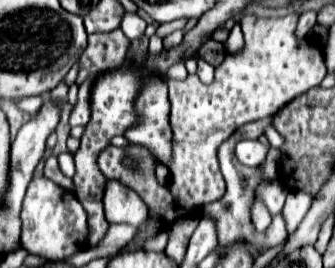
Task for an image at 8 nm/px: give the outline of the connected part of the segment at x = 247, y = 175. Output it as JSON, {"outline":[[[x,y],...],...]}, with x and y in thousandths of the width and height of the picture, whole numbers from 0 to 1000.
{"outline":[[[794,440],[794,448],[764,448],[764,455],[746,455],[746,463],[728,463],[716,470],[693,507],[666,530],[651,556],[651,597],[657,616],[657,642],[675,672],[675,724],[663,746],[627,761],[609,776],[609,799],[633,799],[645,813],[645,854],[651,881],[651,910],[657,918],[690,914],[716,892],[731,892],[764,925],[764,933],[782,933],[782,925],[818,925],[830,910],[842,910],[854,896],[854,858],[848,858],[848,821],[842,821],[842,799],[818,806],[806,851],[788,866],[788,873],[770,873],[752,836],[746,836],[746,769],[752,769],[752,716],[770,687],[764,672],[764,627],[734,627],[734,619],[716,619],[716,604],[701,586],[699,556],[704,537],[728,515],[770,515],[782,507],[788,478],[812,463],[812,440]]]}

